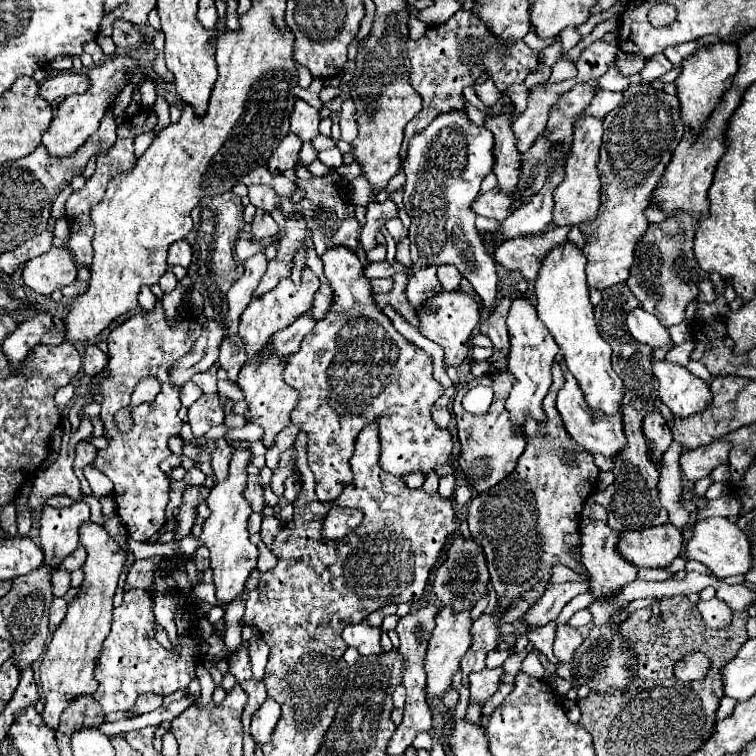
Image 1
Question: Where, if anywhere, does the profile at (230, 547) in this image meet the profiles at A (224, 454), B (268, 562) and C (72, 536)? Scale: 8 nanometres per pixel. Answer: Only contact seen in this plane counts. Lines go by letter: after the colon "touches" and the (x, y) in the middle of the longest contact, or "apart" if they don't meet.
A: touches (227, 469)
B: touches (257, 556)
C: apart

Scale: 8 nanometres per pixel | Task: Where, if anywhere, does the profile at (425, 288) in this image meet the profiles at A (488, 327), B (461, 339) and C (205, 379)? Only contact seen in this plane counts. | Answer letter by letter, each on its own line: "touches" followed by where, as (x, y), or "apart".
A: apart
B: touches (427, 299)
C: apart

